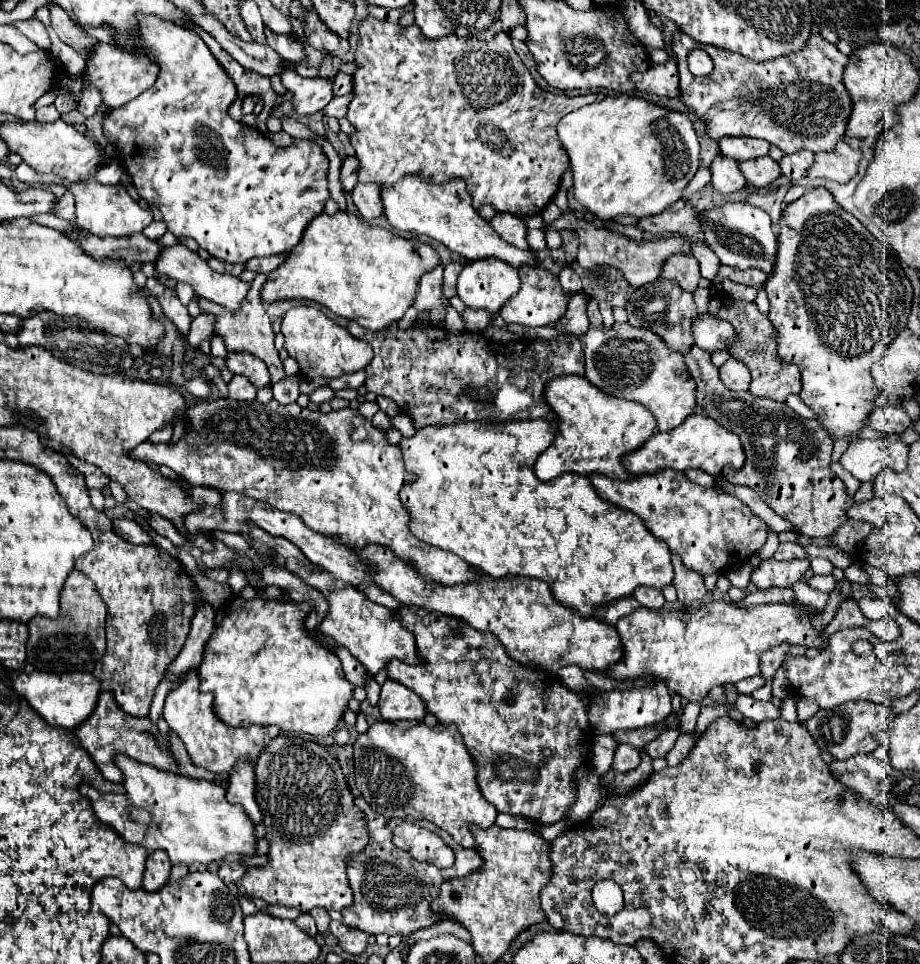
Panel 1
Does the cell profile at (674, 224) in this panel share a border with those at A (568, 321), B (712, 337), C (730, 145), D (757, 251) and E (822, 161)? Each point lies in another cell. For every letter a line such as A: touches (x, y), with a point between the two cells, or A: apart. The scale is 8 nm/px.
A: apart
B: apart
C: apart
D: touches (700, 228)
E: apart

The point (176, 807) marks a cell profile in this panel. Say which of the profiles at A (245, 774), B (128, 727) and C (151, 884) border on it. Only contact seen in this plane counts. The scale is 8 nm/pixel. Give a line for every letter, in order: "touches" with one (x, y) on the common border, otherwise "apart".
A: touches (240, 807)
B: touches (139, 762)
C: touches (165, 852)

